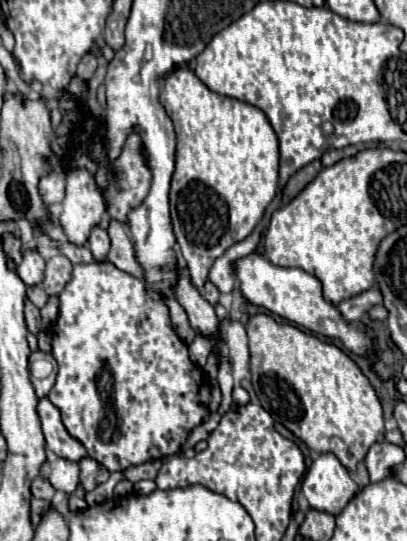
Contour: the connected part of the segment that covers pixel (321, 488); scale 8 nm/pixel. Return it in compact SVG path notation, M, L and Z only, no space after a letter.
M321 454L307 470L301 490L309 506L337 516L359 486L333 454Z

